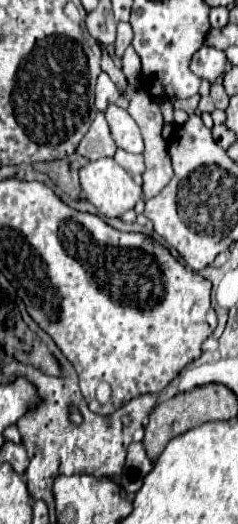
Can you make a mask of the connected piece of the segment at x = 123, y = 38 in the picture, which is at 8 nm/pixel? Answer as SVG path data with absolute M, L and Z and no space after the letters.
M118 23L118 37L114 43L116 57L124 55L124 49L130 45L130 41L132 41L132 27L128 23Z

